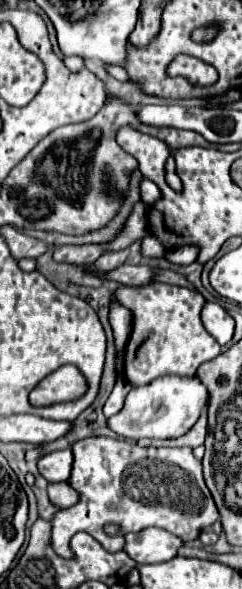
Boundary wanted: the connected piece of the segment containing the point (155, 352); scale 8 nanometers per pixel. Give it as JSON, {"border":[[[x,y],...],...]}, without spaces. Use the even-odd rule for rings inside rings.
{"border":[[[152,282],[144,284],[142,287],[120,286],[115,295],[117,300],[132,313],[132,329],[125,346],[124,376],[130,382],[132,388],[146,386],[152,380],[166,376],[166,374],[176,374],[176,376],[194,376],[196,368],[204,360],[216,358],[222,350],[220,344],[204,330],[200,322],[200,310],[204,304],[204,298],[200,292],[186,287],[173,286],[162,282]]]}

